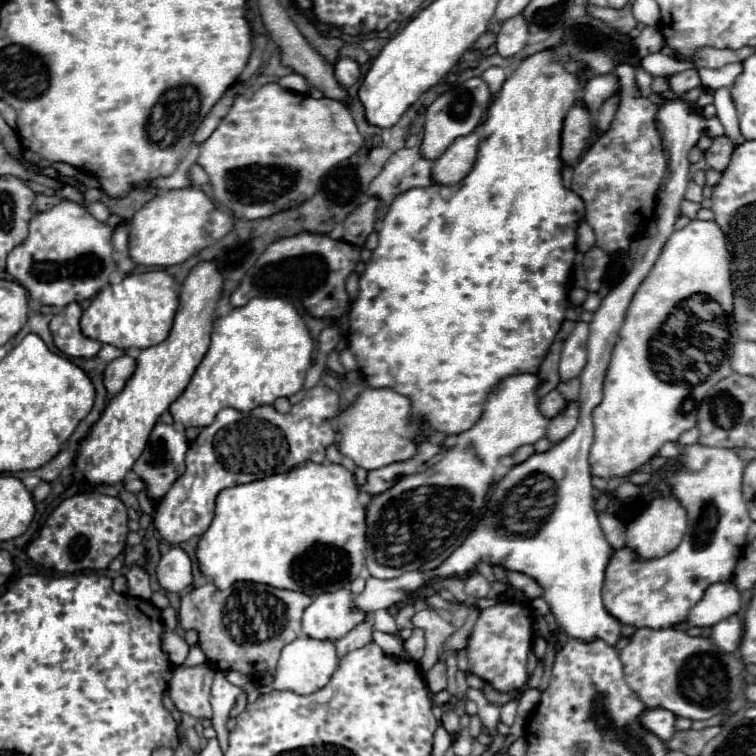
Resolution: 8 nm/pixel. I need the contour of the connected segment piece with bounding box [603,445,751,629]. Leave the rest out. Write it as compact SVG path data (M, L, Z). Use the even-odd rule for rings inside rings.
M687 445L687 447L681 447L679 451L681 451L681 457L679 457L681 469L673 473L669 481L671 481L673 493L681 499L689 517L689 525L687 525L687 533L683 541L679 543L675 551L667 553L665 557L647 559L647 561L641 561L639 555L629 547L615 549L605 569L603 605L609 611L609 615L613 615L623 625L667 629L667 627L687 621L689 611L703 599L709 585L729 581L733 577L733 569L747 543L745 535L751 525L751 519L747 517L747 505L741 495L741 477L743 477L745 463L731 449Z

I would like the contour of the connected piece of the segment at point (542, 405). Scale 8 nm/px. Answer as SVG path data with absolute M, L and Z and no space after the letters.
M553 389L553 391L549 391L545 397L541 397L541 401L539 401L539 411L543 413L543 417L551 419L551 417L555 417L559 411L563 411L565 405L567 405L567 401L563 399L563 395L561 395L557 389Z

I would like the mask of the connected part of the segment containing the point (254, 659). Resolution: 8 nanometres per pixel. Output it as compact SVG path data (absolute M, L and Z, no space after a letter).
M205 583L181 597L179 625L185 631L197 631L197 645L213 669L239 671L251 679L259 675L261 679L267 673L275 673L283 645L301 635L301 615L307 605L311 605L311 597L299 591L257 583L235 583L219 591L213 583Z

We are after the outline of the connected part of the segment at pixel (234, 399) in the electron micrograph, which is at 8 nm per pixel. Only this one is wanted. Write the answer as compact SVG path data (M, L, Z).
M255 297L245 307L233 309L231 313L219 317L213 323L209 351L195 369L187 389L169 407L169 411L177 425L207 427L223 407L251 411L255 409L255 405L273 405L277 397L289 397L303 387L305 371L311 365L311 353L313 353L313 339L299 311L281 297Z

